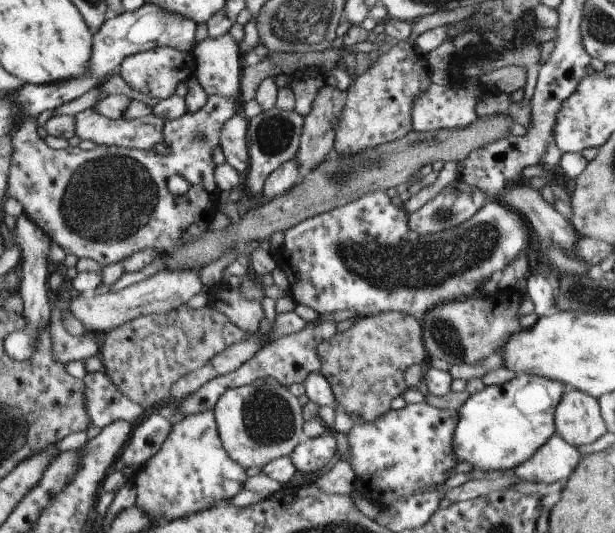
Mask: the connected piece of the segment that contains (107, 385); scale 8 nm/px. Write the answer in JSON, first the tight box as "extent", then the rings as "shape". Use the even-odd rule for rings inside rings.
{"extent":[86,371,143,429],"shape":[[[105,371],[88,373],[86,382],[86,406],[94,425],[101,429],[111,422],[138,422],[143,407],[124,394]]]}

